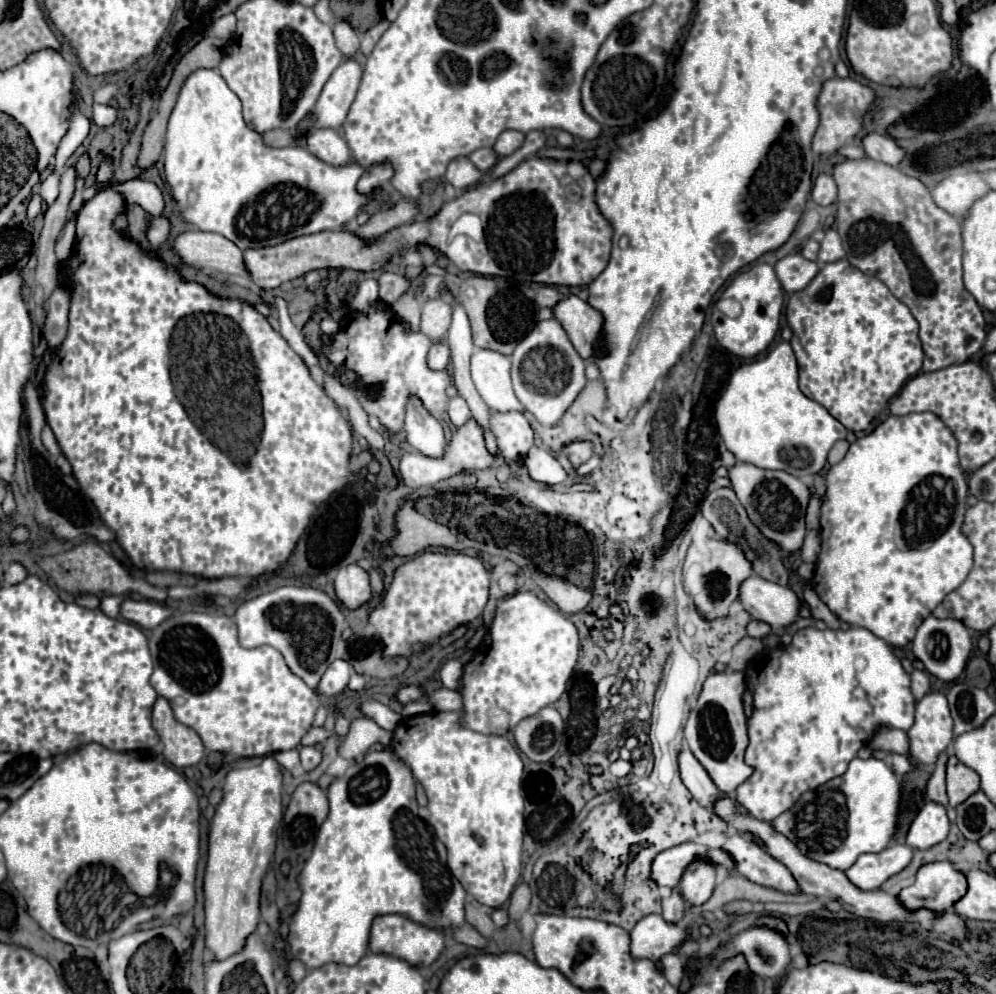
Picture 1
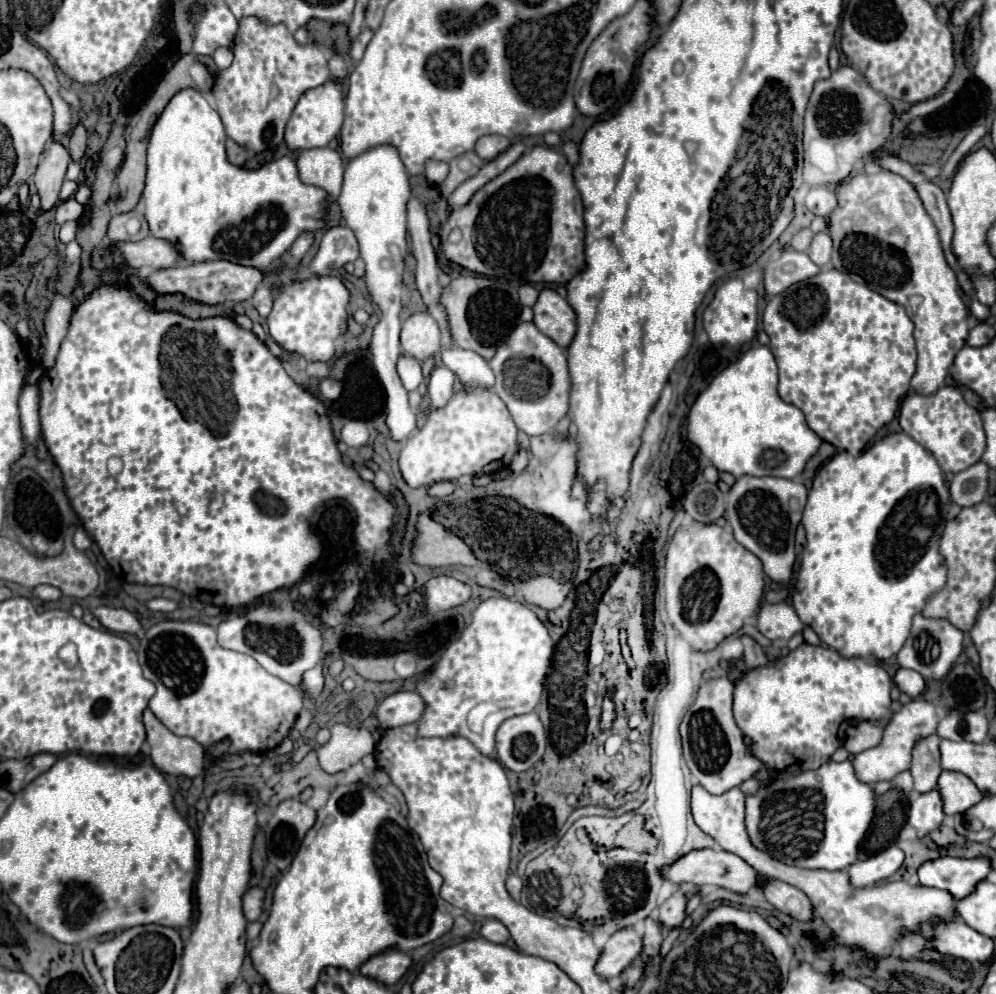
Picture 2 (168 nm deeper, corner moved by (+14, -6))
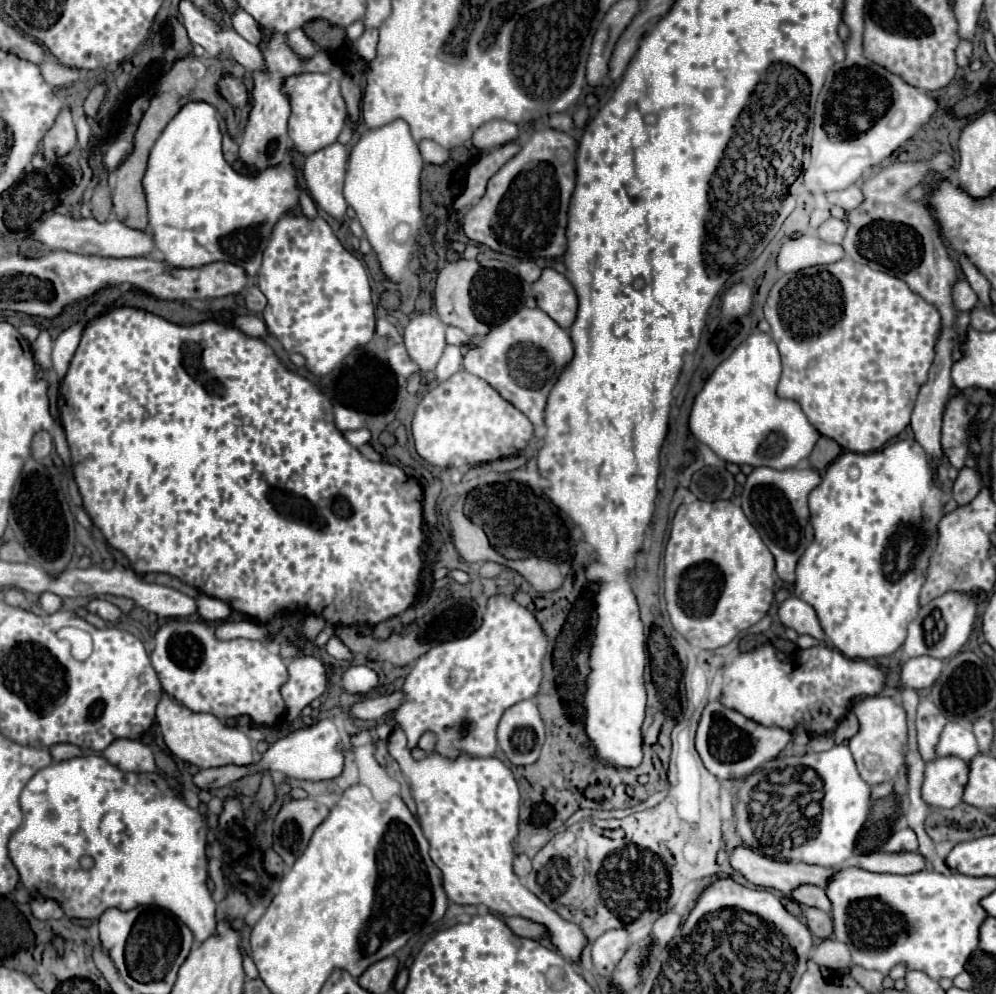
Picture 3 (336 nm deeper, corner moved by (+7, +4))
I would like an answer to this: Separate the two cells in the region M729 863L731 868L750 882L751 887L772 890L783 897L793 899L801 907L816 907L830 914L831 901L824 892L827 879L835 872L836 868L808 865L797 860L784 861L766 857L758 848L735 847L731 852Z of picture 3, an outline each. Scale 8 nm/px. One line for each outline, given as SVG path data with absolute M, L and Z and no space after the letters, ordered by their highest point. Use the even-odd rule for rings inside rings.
M742 846L735 847L731 852L730 858L729 863L731 868L737 872L737 875L745 877L750 882L751 887L772 890L785 898L791 893L792 889L799 887L799 885L811 884L824 888L827 879L836 870L836 868L832 867L808 865L797 860L775 860L771 857L766 857L758 848L750 849L749 847Z
M799 885L799 887L791 890L787 898L793 899L801 907L816 907L816 909L821 909L821 911L828 914L832 910L831 901L829 901L827 894L824 892L824 888L817 885Z

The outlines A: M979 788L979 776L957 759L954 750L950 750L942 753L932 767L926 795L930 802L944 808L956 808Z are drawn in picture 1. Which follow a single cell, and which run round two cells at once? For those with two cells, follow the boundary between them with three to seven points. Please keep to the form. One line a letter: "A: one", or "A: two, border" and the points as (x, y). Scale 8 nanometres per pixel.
A: two, border (948, 752), (944, 767), (948, 807)

